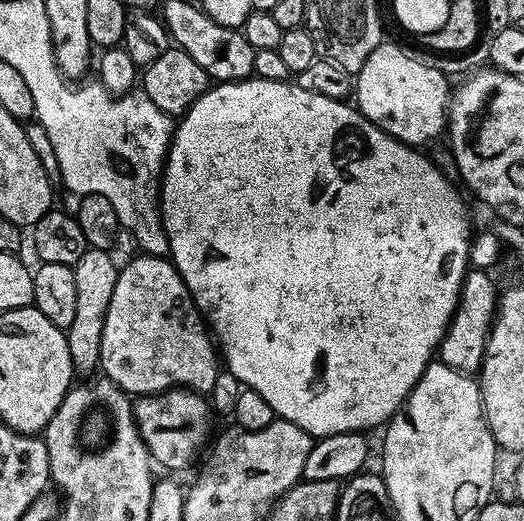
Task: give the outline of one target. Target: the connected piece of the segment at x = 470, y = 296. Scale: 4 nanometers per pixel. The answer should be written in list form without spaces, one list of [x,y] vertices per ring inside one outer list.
[[[472,268],[463,278],[463,286],[459,289],[459,302],[451,323],[443,332],[443,338],[437,350],[437,357],[442,364],[453,367],[459,373],[478,374],[483,367],[483,352],[487,346],[487,335],[495,321],[495,311],[501,296],[500,290],[495,290],[492,274],[485,269]]]

